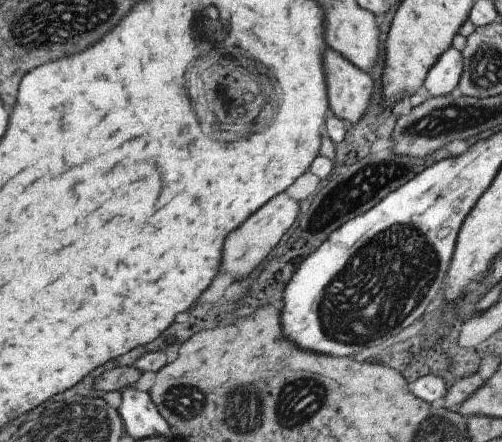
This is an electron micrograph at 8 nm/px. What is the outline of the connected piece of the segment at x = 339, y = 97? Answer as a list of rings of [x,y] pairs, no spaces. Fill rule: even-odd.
[[[329,47],[323,51],[323,57],[330,113],[341,121],[357,123],[367,115],[367,104],[373,91],[371,77]]]

